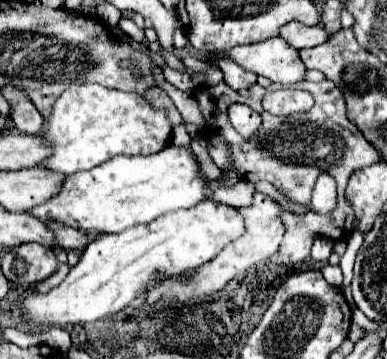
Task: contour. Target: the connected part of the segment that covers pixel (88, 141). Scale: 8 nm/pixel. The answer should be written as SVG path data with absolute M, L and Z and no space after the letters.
M71 83L55 101L51 115L45 119L45 129L47 131L43 133L43 139L51 145L51 155L43 159L39 167L51 169L59 175L93 169L115 155L151 155L165 149L171 139L171 125L163 111L155 111L147 101L137 97L137 93L107 89L95 83Z

